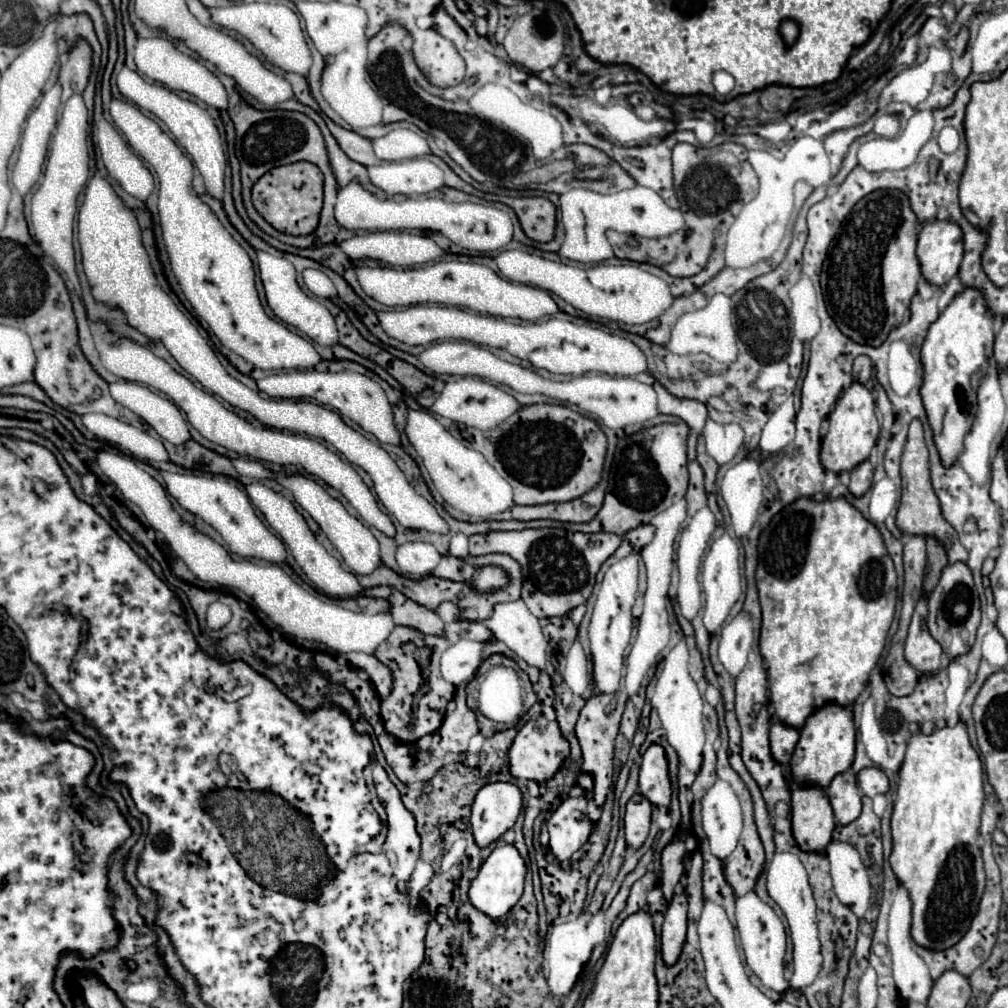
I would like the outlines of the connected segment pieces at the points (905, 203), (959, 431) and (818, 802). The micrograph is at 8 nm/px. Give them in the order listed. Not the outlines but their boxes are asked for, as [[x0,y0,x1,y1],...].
[[821,190,921,346],[921,288,993,466],[791,786,835,852]]

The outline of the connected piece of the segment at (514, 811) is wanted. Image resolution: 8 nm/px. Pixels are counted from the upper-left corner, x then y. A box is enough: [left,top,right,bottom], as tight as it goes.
[471,782,521,846]

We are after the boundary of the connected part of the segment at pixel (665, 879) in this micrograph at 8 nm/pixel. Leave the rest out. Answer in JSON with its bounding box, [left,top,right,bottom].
[661,840,689,900]

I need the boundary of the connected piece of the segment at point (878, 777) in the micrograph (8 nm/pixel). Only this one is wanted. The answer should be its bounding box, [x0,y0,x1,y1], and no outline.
[857,766,889,798]

